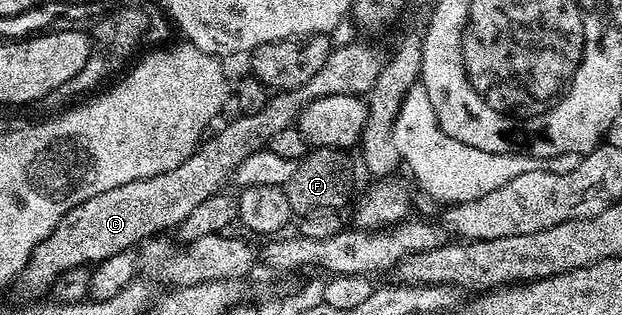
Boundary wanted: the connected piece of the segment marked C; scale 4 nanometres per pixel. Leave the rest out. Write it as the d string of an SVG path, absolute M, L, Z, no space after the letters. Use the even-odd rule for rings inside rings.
M362 41L334 47L332 53L327 57L323 69L319 69L319 73L315 73L315 77L311 77L311 81L307 81L307 85L303 85L297 91L279 91L270 94L267 105L263 105L263 109L259 109L259 113L238 114L236 117L230 118L227 129L223 129L223 133L209 135L197 150L188 155L175 169L171 169L167 173L159 173L155 177L127 181L127 185L115 185L115 189L107 189L107 193L99 193L96 197L91 197L87 201L75 205L58 221L53 232L43 241L39 241L39 245L35 245L27 265L21 270L19 283L25 286L29 297L44 296L41 294L44 291L46 294L57 277L67 269L89 267L102 263L107 257L115 257L115 253L133 251L138 245L154 238L158 233L165 233L168 227L180 228L181 222L195 209L195 205L202 204L203 201L207 201L207 197L218 194L224 188L221 186L225 181L227 183L230 180L238 164L243 161L243 157L251 157L251 153L266 150L271 137L275 137L275 133L294 126L298 115L306 104L312 102L313 99L327 97L328 94L364 96L375 85L386 60L385 55L381 56L379 48L372 47L369 43L362 43Z

